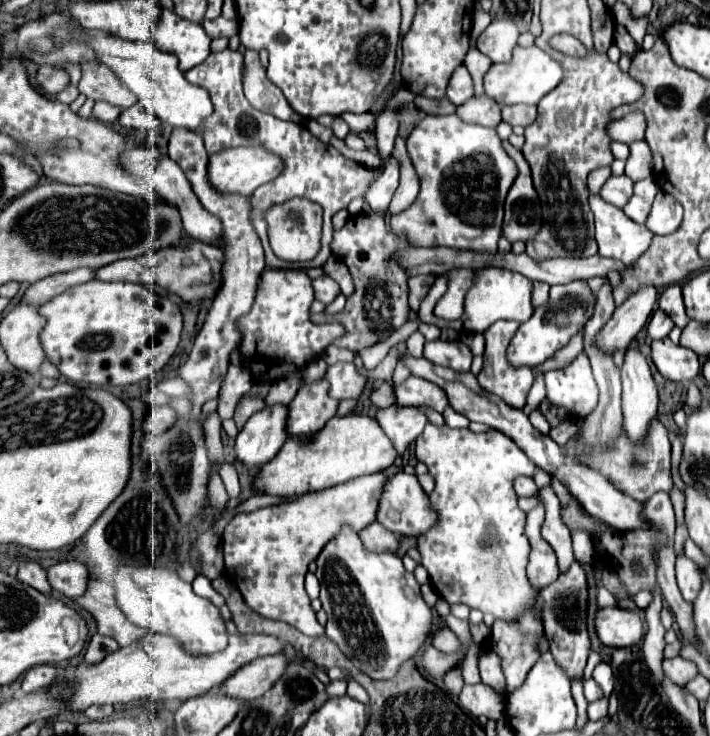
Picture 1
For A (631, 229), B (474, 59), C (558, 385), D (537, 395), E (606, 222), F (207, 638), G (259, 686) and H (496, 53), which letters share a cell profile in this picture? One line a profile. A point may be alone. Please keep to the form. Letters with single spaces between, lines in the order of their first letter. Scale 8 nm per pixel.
A E
B
C
D
F
G
H

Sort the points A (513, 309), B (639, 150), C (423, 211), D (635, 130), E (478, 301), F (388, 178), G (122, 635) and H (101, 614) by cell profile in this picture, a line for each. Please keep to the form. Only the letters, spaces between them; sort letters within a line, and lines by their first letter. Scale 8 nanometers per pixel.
A E
B
C
D
F
G H

